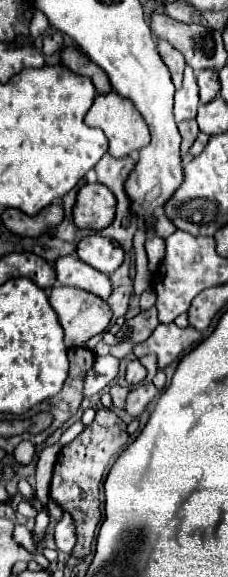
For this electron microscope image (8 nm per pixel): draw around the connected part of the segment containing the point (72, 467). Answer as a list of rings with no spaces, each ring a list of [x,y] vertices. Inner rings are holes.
[[[99,409],[93,423],[87,425],[83,433],[79,433],[71,443],[63,445],[57,455],[49,495],[65,511],[69,511],[77,523],[77,545],[75,545],[75,551],[71,553],[77,559],[83,559],[91,553],[95,529],[101,521],[99,485],[103,479],[103,471],[109,465],[109,461],[127,447],[127,439],[129,439],[127,425],[113,411]]]

